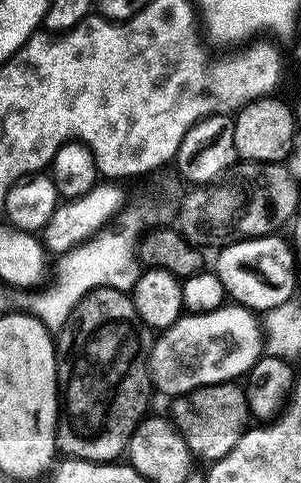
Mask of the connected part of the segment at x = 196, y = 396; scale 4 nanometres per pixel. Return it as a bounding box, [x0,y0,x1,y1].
[170,381,249,463]

